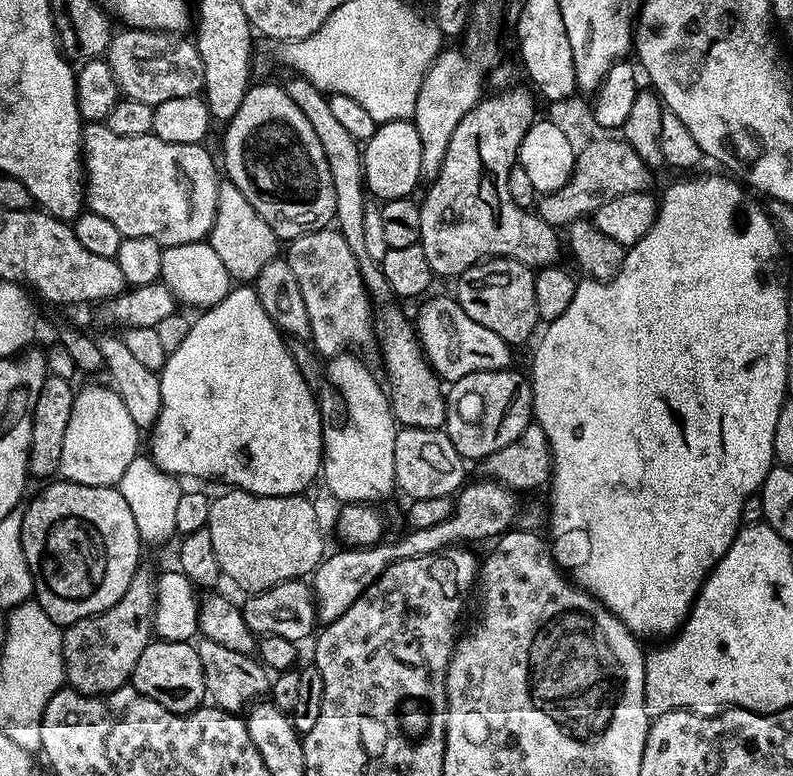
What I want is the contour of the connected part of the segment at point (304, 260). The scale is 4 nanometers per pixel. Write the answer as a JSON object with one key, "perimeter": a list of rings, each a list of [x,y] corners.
{"perimeter":[[[331,227],[319,232],[308,232],[287,245],[286,259],[290,270],[294,270],[294,278],[298,278],[298,290],[302,290],[302,298],[306,302],[306,314],[310,318],[310,344],[321,357],[331,358],[347,353],[349,350],[360,350],[363,344],[372,344],[374,340],[374,305],[362,282],[362,274],[358,270],[358,262],[354,262],[354,254],[340,233]]]}

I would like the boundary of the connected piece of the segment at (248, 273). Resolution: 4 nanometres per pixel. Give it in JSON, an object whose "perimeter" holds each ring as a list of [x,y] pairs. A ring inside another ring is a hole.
{"perimeter":[[[231,182],[220,185],[214,226],[208,233],[206,241],[214,248],[231,279],[236,282],[255,281],[262,266],[266,266],[266,262],[275,260],[278,256],[276,231],[260,217],[254,206],[250,206],[250,202],[246,202],[246,194],[242,194],[242,190],[238,190],[238,186],[234,186]]]}

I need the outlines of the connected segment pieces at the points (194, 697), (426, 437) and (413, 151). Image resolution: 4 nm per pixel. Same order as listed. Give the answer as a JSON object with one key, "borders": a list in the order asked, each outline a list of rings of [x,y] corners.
{"borders":[[[[159,638],[153,639],[146,646],[146,650],[142,650],[141,656],[138,657],[138,663],[135,664],[132,671],[130,684],[131,687],[138,690],[138,694],[158,702],[158,706],[166,706],[166,710],[171,712],[194,712],[206,700],[202,662],[198,658],[195,647],[188,642],[170,642],[169,640]]],[[[405,427],[397,431],[394,442],[396,488],[404,491],[409,501],[451,497],[462,487],[465,479],[464,467],[465,461],[458,454],[458,450],[454,450],[454,442],[450,442],[447,431]]],[[[386,120],[383,121],[377,127],[376,133],[370,137],[369,140],[363,145],[362,148],[363,153],[363,170],[364,170],[364,183],[366,185],[367,191],[369,193],[372,192],[377,196],[377,201],[383,202],[386,200],[402,200],[413,195],[412,191],[416,188],[416,183],[421,183],[422,180],[422,138],[418,138],[418,130],[416,129],[415,123],[412,120]]]]}

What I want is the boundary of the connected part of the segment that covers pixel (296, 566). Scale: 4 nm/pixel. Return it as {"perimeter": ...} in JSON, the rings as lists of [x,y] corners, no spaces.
{"perimeter":[[[228,491],[232,492],[224,492],[212,500],[207,526],[214,542],[214,554],[218,554],[220,571],[227,579],[229,576],[238,587],[245,588],[245,593],[255,594],[287,580],[307,577],[316,571],[326,555],[326,547],[316,508],[307,500],[307,495],[255,496],[253,492]]]}

